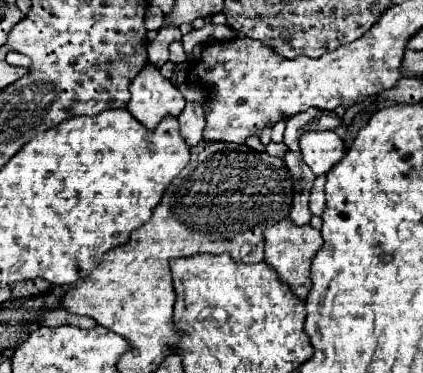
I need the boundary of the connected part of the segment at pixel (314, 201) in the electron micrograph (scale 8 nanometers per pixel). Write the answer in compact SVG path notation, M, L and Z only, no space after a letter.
M316 177L314 181L314 187L312 187L312 193L310 193L310 211L314 215L322 215L324 209L326 209L326 201L324 201L324 183L326 183L326 177Z

